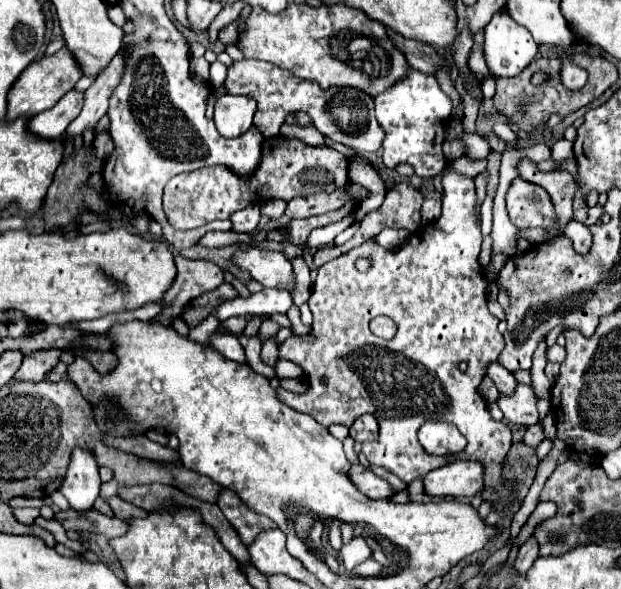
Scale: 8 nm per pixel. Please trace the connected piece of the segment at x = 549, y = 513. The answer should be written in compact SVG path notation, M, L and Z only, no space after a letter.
M540 502L538 504L538 508L532 512L532 516L528 518L528 522L526 522L526 526L520 530L520 534L518 534L518 538L512 542L514 546L520 546L528 536L530 536L530 532L544 520L544 518L552 518L556 514L556 504L554 502Z

